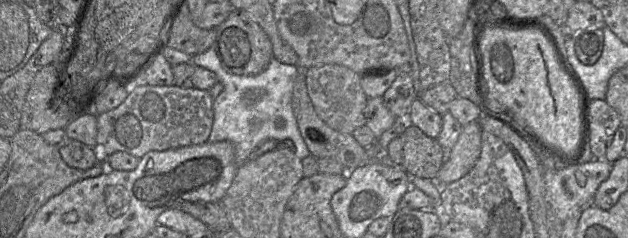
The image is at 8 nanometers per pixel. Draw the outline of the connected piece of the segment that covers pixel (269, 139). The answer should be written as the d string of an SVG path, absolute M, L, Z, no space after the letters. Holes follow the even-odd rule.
M214 47L192 56L191 63L215 73L224 86L222 92L213 100L214 120L208 142L230 142L234 147L237 168L265 152L281 148L277 146L278 142L286 143L287 148L293 150L300 159L311 155L291 106L294 82L301 68L272 58L268 67L258 75L235 75L222 68ZM250 88L263 90L261 99L256 103L245 102L245 91Z

